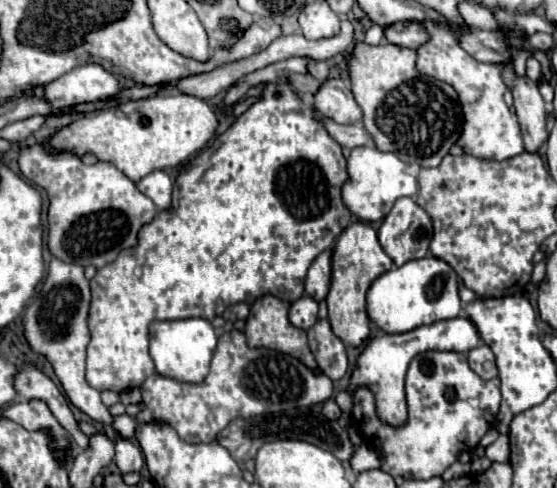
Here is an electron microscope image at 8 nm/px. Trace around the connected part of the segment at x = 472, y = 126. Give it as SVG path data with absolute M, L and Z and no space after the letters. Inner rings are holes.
M431 22L423 24L431 32L431 40L417 50L417 70L425 76L447 82L457 90L465 114L465 128L459 138L463 150L471 156L487 160L507 160L525 152L517 116L507 108L503 100L507 88L501 80L501 66L477 62L465 50L459 48L453 32Z

